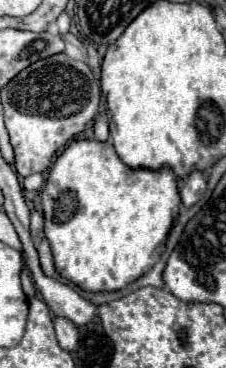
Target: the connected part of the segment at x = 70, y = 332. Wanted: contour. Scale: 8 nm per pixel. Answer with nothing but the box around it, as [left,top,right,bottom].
[54,317,78,351]

